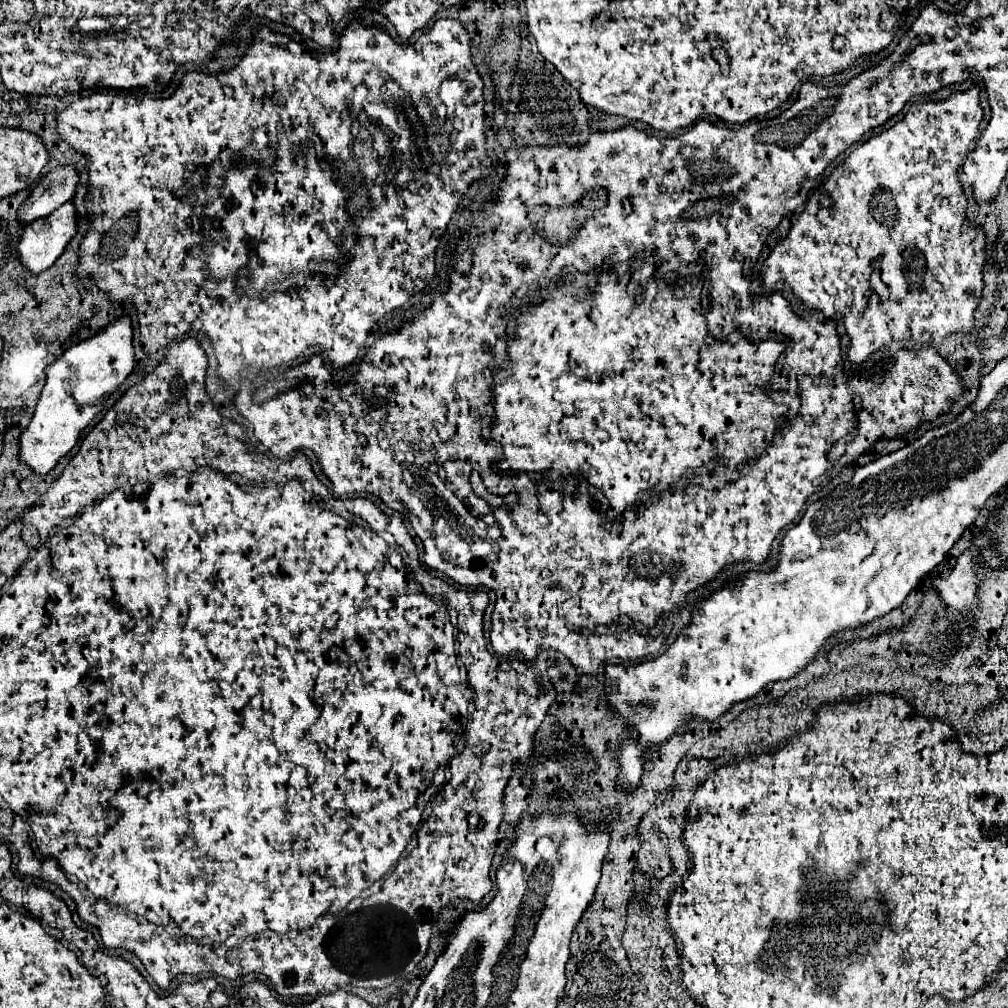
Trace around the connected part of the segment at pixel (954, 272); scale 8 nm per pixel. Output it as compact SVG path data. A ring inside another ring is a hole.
M973 86L969 90L963 92L953 92L951 96L947 96L945 100L939 102L913 102L907 110L907 114L903 116L903 120L899 120L895 126L891 126L889 130L871 136L867 142L859 144L837 168L835 172L821 184L821 188L809 198L807 208L797 216L795 224L791 226L787 238L783 242L779 242L769 258L765 260L763 268L761 268L761 286L763 288L775 288L779 284L787 286L793 290L793 294L801 300L803 310L819 310L825 318L833 318L833 316L841 316L845 330L851 338L851 348L847 352L847 358L851 364L863 364L865 356L885 348L889 342L899 342L899 340L913 340L917 344L929 344L933 342L935 334L939 338L947 336L947 334L969 334L975 322L975 310L981 302L983 296L983 264L985 264L985 230L979 224L971 224L967 220L967 198L963 192L963 184L959 180L959 170L965 164L965 158L971 150L971 146L975 144L977 132L979 132L979 124L983 120L983 108L979 106L979 86ZM875 260L879 260L879 274L883 284L889 286L889 298L887 300L879 300L877 294L869 288L869 276L875 270Z

